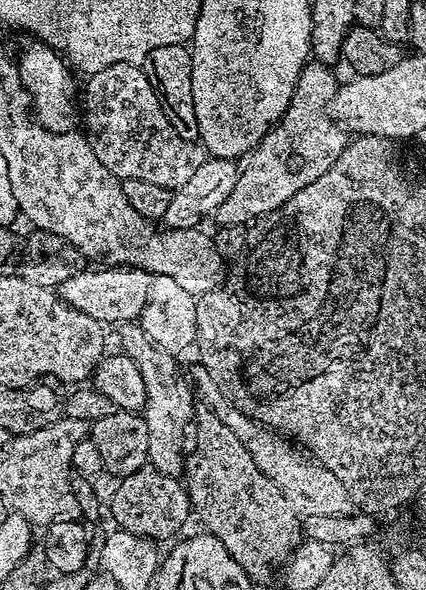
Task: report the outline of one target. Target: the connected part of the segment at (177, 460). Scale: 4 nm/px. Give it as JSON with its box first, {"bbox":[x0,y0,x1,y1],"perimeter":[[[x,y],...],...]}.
{"bbox":[121,323,195,475],"perimeter":[[[129,323],[124,326],[125,329],[121,333],[121,345],[124,356],[130,357],[139,367],[139,371],[143,375],[143,383],[145,384],[145,407],[143,416],[147,423],[147,439],[149,440],[149,455],[147,458],[148,464],[152,468],[157,469],[161,473],[168,473],[170,475],[177,475],[183,469],[183,452],[181,448],[185,445],[185,428],[190,428],[191,422],[195,417],[195,408],[193,409],[194,398],[181,397],[181,393],[177,389],[172,389],[169,386],[169,365],[165,361],[161,361],[163,356],[162,350],[153,344],[152,340],[141,328],[140,324]]]}

